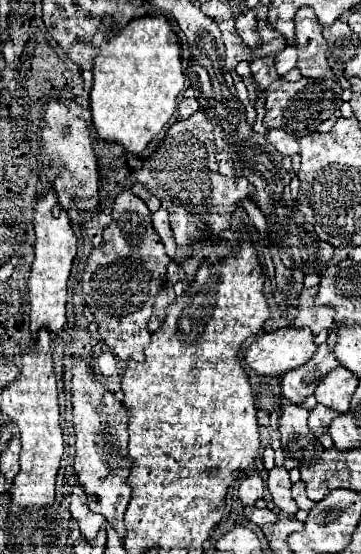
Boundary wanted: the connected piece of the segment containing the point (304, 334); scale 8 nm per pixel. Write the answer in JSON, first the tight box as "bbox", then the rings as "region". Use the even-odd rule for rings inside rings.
{"bbox":[244,327,316,375],"region":[[[284,327],[250,343],[244,359],[260,375],[284,375],[302,367],[314,353],[316,343],[308,327]]]}

